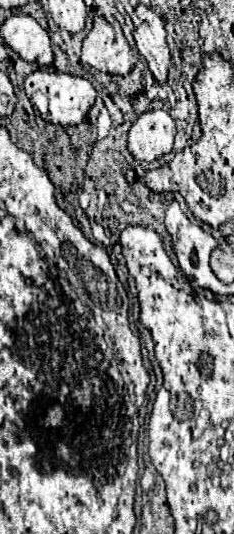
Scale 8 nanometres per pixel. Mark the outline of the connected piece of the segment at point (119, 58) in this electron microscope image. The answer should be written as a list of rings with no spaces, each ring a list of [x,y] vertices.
[[[95,17],[93,29],[89,31],[89,35],[83,41],[81,61],[87,63],[89,67],[93,67],[97,71],[105,71],[109,75],[127,75],[135,65],[135,55],[133,55],[129,43],[125,41],[123,33],[117,33],[103,17]]]

